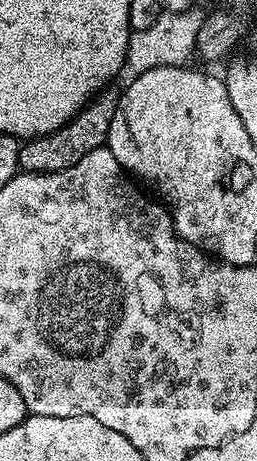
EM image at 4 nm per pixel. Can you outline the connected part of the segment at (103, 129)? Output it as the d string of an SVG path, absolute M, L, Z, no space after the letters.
M104 89L77 112L67 124L48 135L29 139L19 144L19 170L23 173L48 175L61 169L69 169L85 157L85 153L93 153L93 149L104 146L109 133L109 125L113 121L113 113L119 108L120 92Z

